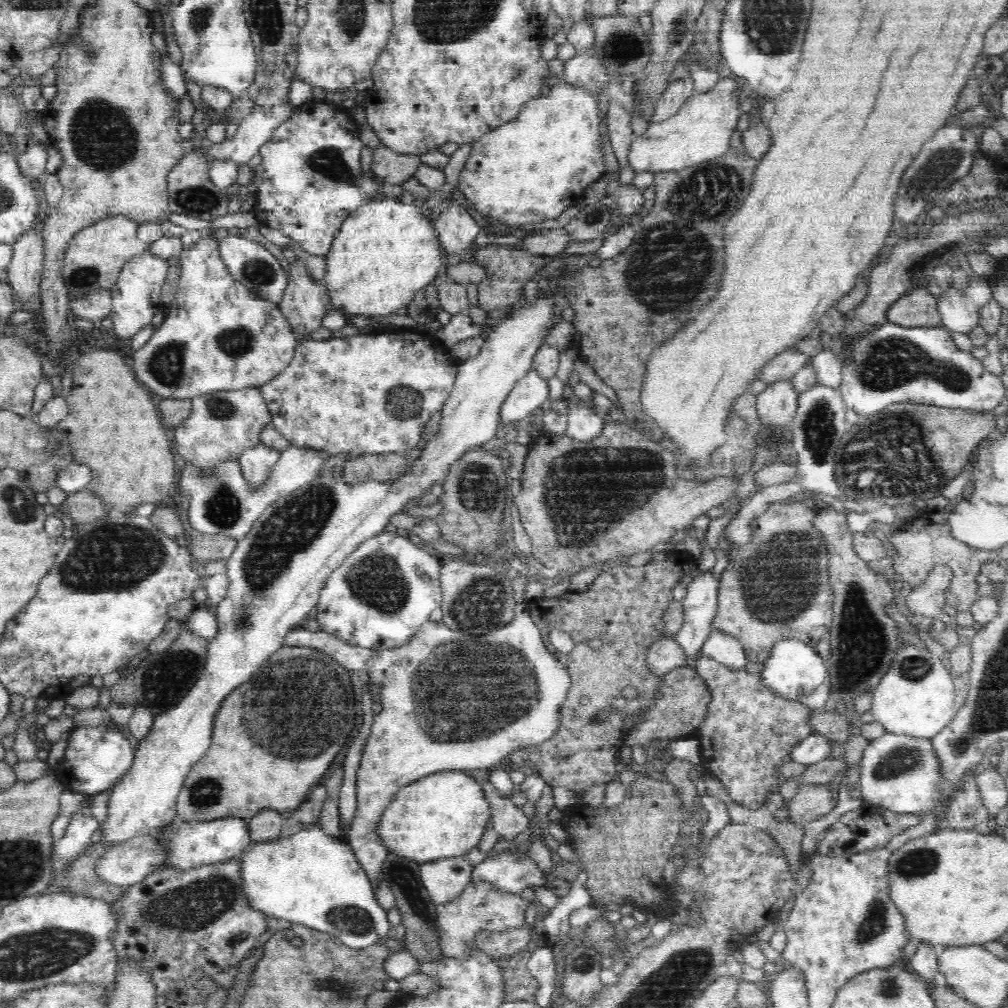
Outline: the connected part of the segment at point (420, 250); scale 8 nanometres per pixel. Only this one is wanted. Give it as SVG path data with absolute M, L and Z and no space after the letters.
M377 197L361 204L342 222L326 261L325 286L335 309L354 316L387 316L410 304L421 288L432 284L441 269L442 250L435 225L430 223L421 204L402 204L399 200Z

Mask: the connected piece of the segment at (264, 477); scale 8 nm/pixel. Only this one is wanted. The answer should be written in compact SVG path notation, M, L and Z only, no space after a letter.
M258 443L254 448L244 451L239 458L243 478L250 487L262 487L271 478L272 470L279 460L280 452Z

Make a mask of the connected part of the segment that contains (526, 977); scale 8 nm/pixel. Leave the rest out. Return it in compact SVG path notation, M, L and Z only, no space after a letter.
M523 949L499 963L505 979L505 1001L522 1000L536 1003L536 993L540 986L527 969L531 956L532 953Z

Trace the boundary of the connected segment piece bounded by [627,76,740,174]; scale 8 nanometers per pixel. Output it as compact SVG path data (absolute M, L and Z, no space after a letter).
M720 77L708 94L685 98L676 114L660 123L652 122L645 132L631 142L627 164L638 172L677 171L695 164L718 159L730 150L736 122L740 118L740 104L736 94L740 88L732 78Z

